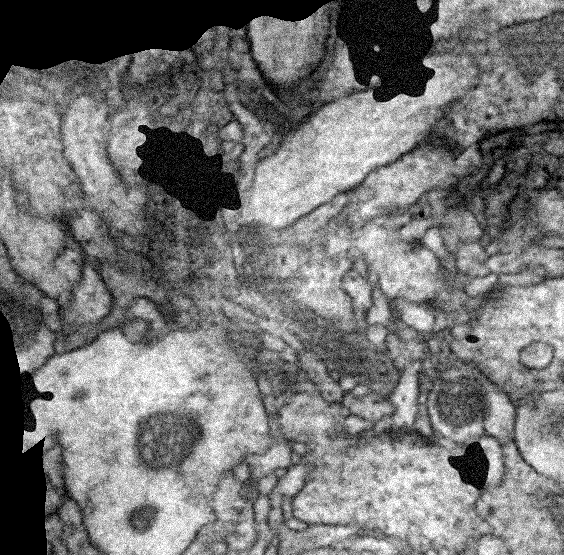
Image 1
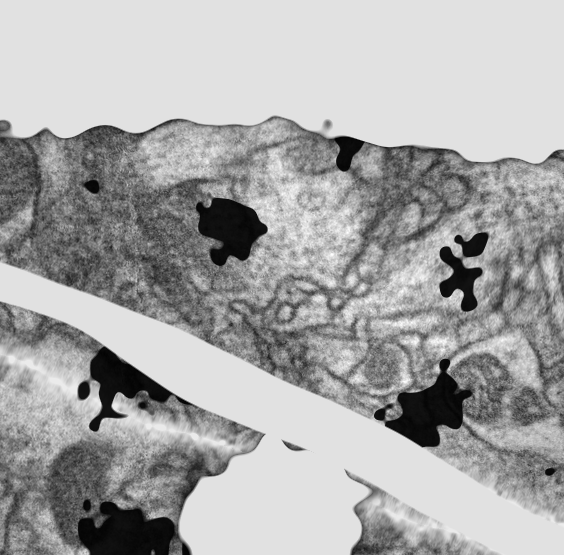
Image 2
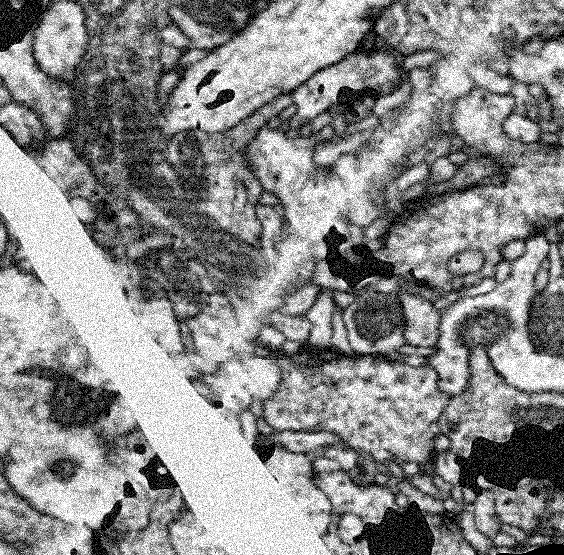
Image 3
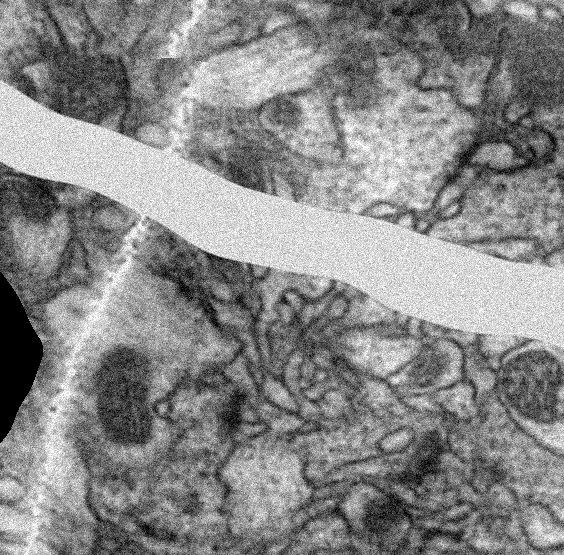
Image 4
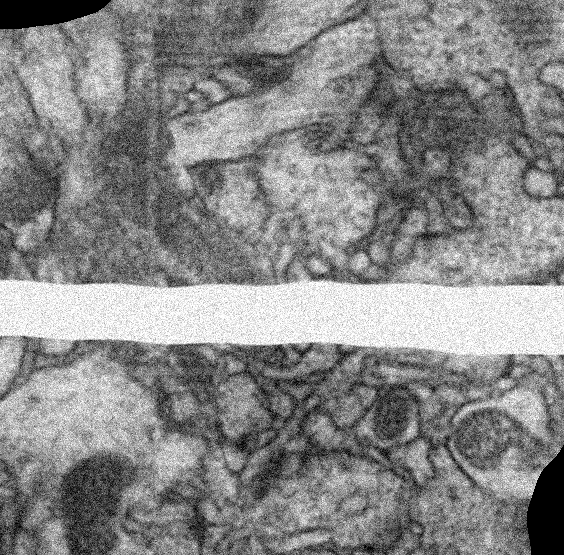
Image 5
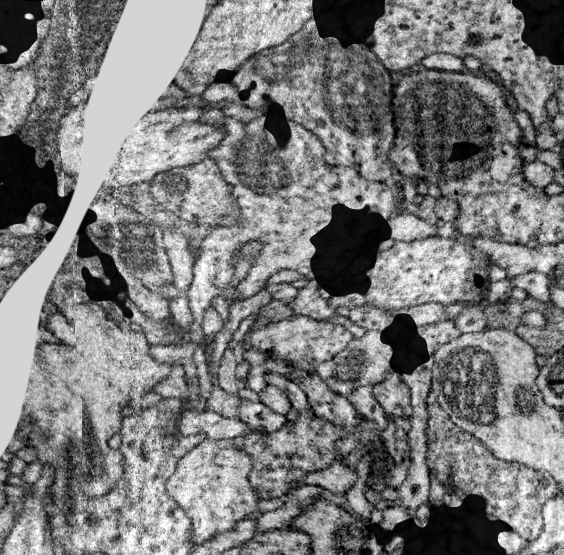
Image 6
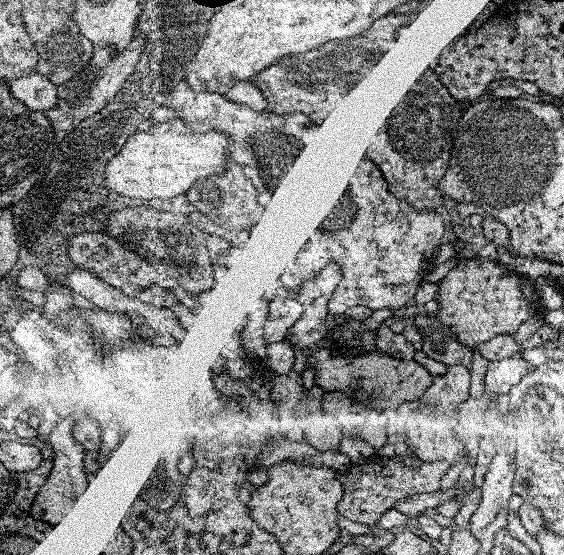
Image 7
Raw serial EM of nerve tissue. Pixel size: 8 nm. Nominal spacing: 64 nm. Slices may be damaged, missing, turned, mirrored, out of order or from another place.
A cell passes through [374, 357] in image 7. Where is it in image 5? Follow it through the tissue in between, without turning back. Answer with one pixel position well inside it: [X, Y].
[345, 409]

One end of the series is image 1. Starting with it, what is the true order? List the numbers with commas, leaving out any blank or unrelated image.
1, 3, 5, 2, 4, 6, 7

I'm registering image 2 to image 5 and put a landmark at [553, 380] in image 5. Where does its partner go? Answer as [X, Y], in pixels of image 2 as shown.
[545, 310]

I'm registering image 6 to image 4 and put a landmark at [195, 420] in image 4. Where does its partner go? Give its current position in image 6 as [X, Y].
[142, 447]

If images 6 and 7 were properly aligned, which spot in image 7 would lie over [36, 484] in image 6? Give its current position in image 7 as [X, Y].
[71, 442]

